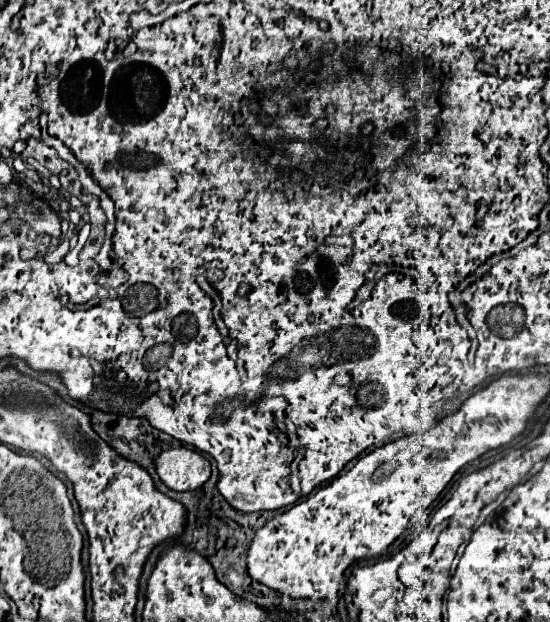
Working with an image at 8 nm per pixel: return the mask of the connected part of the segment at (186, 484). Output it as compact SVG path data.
M169 448L155 458L157 474L171 490L195 490L211 478L211 464L209 460L189 448Z

